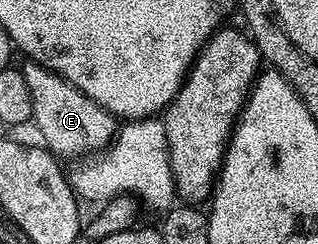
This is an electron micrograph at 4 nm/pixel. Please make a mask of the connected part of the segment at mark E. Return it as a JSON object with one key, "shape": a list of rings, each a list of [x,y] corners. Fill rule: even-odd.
{"shape":[[[25,60],[23,64],[22,72],[26,79],[26,87],[30,90],[32,121],[40,132],[39,140],[43,142],[49,153],[65,159],[64,157],[72,157],[75,153],[88,155],[93,151],[103,151],[112,144],[118,121],[110,111],[94,103],[94,99],[82,95],[78,87],[74,87],[57,73],[42,67],[37,61]]]}

